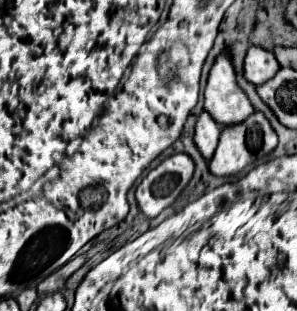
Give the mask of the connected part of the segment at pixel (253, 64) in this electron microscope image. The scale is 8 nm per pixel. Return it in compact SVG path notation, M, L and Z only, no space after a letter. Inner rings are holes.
M252 46L246 54L244 60L244 78L254 84L260 86L262 82L268 82L270 78L274 78L274 74L280 70L276 58L272 52L262 50L258 46Z

